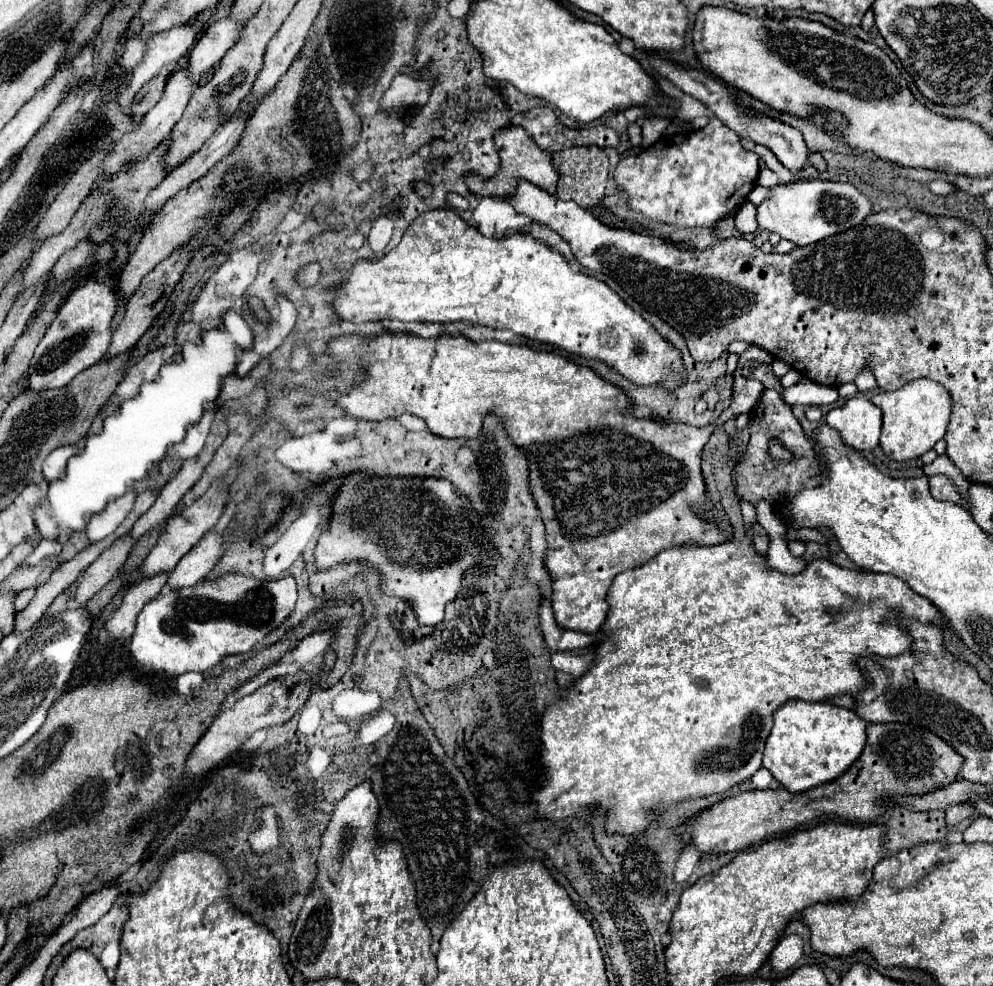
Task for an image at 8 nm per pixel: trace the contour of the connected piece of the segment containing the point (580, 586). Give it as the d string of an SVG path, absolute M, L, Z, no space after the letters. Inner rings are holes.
M384 334L378 338L360 338L360 336L342 336L330 342L330 352L336 364L342 362L352 362L358 358L364 358L368 364L368 376L362 384L354 386L352 392L348 392L346 396L336 398L336 404L340 408L344 408L350 416L354 418L364 418L364 420L386 420L386 418L400 418L402 414L414 414L418 418L422 418L428 426L428 430L436 436L442 438L474 438L480 434L482 430L482 420L488 412L494 412L496 416L504 418L504 428L508 432L508 436L520 446L524 448L526 456L534 462L530 466L530 488L532 488L532 496L536 500L538 510L542 512L542 520L546 526L546 556L544 556L544 566L552 578L552 610L556 616L556 622L560 628L566 630L580 630L586 634L596 634L602 628L602 622L606 620L606 592L614 580L616 574L620 574L626 568L636 568L646 564L648 560L652 560L658 552L668 550L672 546L682 546L682 544L702 544L702 546L710 546L710 544L722 544L726 542L724 530L718 528L716 524L706 524L704 520L698 518L696 510L704 508L710 510L708 504L708 496L704 492L704 478L702 478L702 470L700 470L700 454L704 444L708 442L716 422L728 422L732 418L732 414L742 414L742 412L750 412L756 402L760 400L764 386L758 380L752 378L744 378L740 372L734 374L734 384L732 384L732 404L708 426L704 428L694 428L694 426L686 426L680 422L654 422L654 420L640 420L632 414L632 402L630 398L616 386L608 384L606 380L602 380L600 376L596 376L596 372L588 366L576 364L566 360L564 356L558 356L556 352L536 352L528 346L514 346L514 344L502 344L502 342L472 342L466 340L464 336L434 336L434 338L420 338L420 336L412 336L412 334Z

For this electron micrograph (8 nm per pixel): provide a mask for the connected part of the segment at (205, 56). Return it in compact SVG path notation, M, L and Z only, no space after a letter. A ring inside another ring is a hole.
M224 18L204 30L200 40L196 42L194 50L190 52L190 72L192 80L198 84L200 76L208 72L214 64L222 60L222 56L240 40L242 32L246 28L246 22Z

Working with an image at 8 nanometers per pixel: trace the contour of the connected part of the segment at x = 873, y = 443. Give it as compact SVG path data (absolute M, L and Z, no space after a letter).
M850 398L826 414L826 422L838 430L842 442L858 452L870 452L878 446L882 412L866 398Z

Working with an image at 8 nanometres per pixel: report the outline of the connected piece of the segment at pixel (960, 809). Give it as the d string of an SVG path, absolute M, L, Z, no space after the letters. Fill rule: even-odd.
M952 806L946 810L946 826L952 830L956 828L964 818L972 818L974 812L968 806Z

